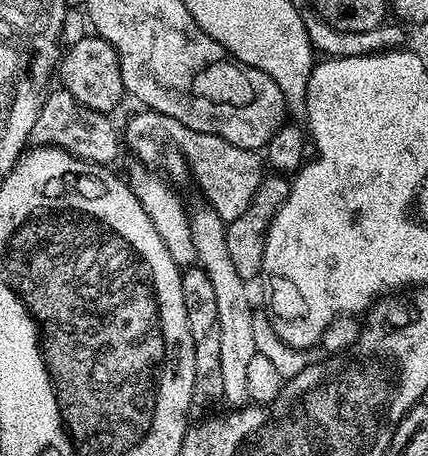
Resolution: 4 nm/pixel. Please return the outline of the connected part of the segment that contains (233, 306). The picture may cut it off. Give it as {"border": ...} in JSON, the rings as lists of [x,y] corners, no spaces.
{"border":[[[208,207],[188,214],[191,240],[195,243],[197,265],[211,279],[215,294],[216,312],[219,315],[219,368],[223,375],[223,401],[229,407],[241,407],[249,401],[247,395],[247,370],[250,360],[259,351],[257,321],[253,318],[253,301],[249,298],[250,286],[235,271],[230,253],[227,252],[227,222]]]}

